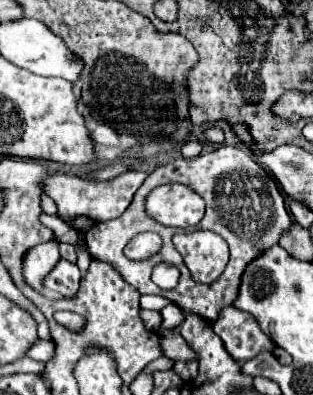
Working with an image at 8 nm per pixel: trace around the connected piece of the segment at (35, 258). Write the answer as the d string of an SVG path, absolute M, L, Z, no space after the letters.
M57 240L29 248L29 252L23 256L23 278L25 278L25 282L31 288L41 290L43 278L59 262L59 258L61 256L59 256L59 242Z

